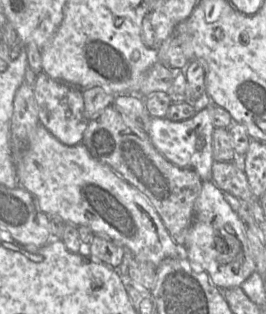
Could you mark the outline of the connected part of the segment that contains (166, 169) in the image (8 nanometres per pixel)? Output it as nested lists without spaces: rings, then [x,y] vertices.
[[[112,105],[88,121],[82,142],[93,158],[109,166],[149,200],[173,241],[177,245],[183,246],[194,220],[195,204],[203,183],[198,174],[192,169],[180,168],[167,160],[152,145],[148,134],[130,124]]]

